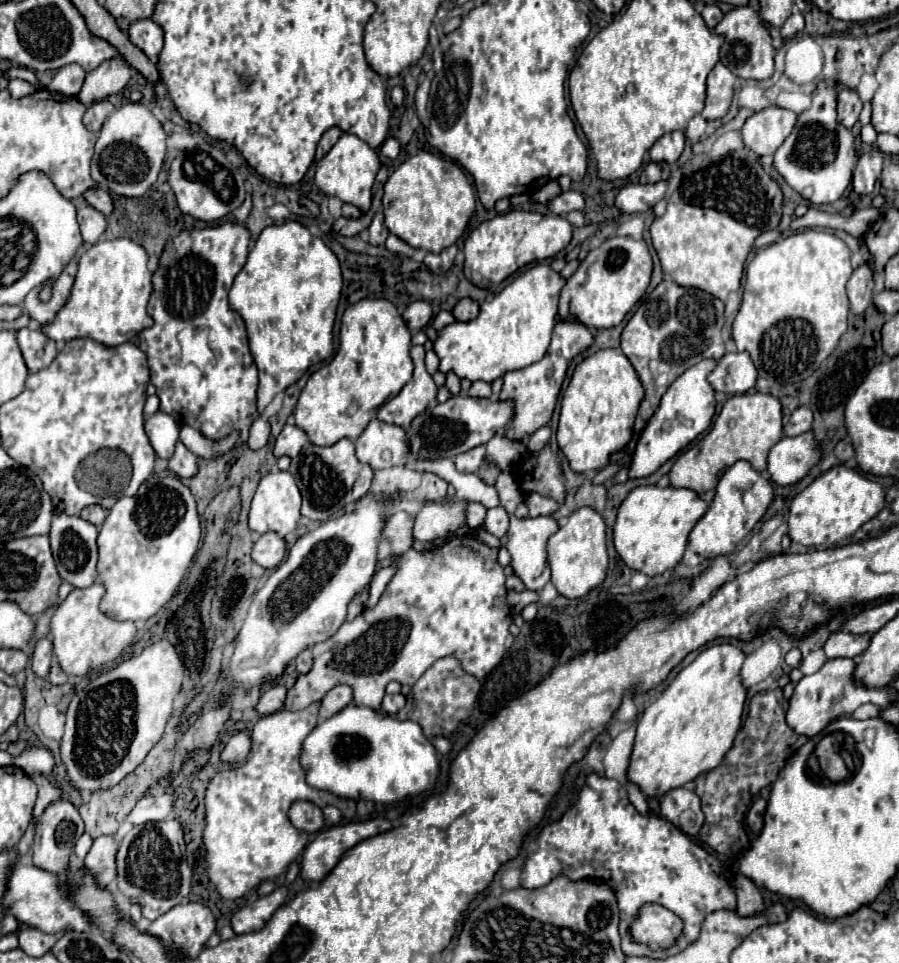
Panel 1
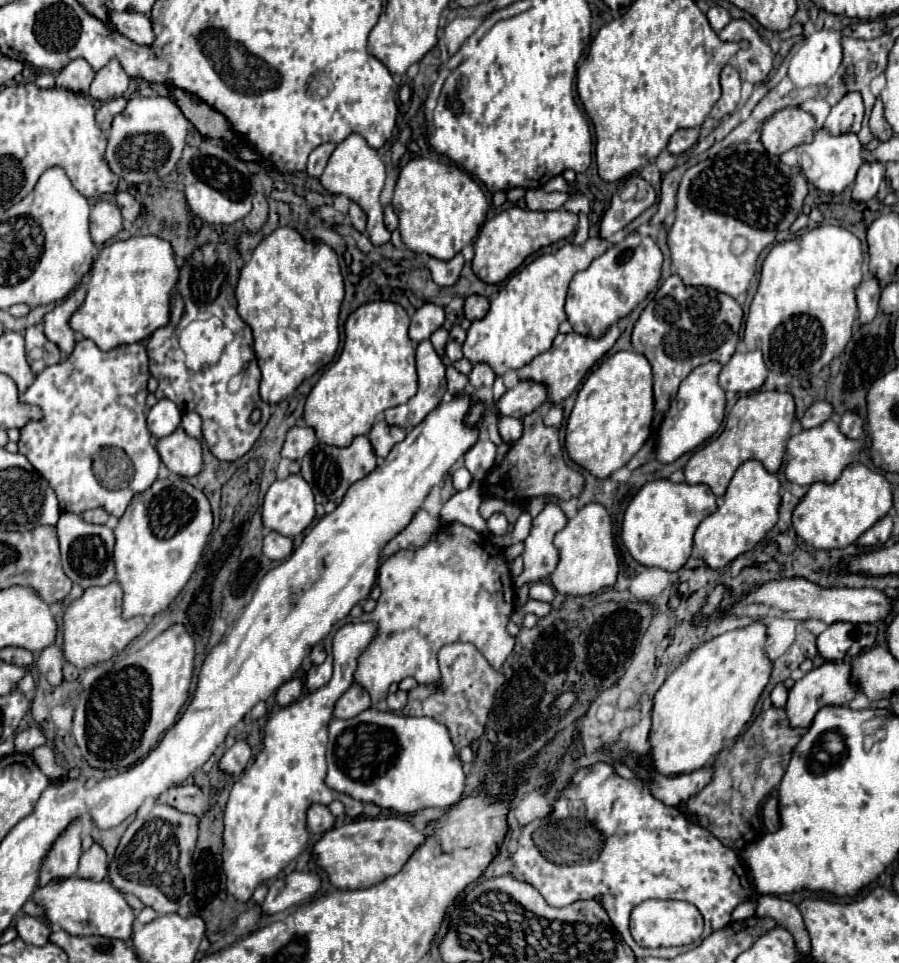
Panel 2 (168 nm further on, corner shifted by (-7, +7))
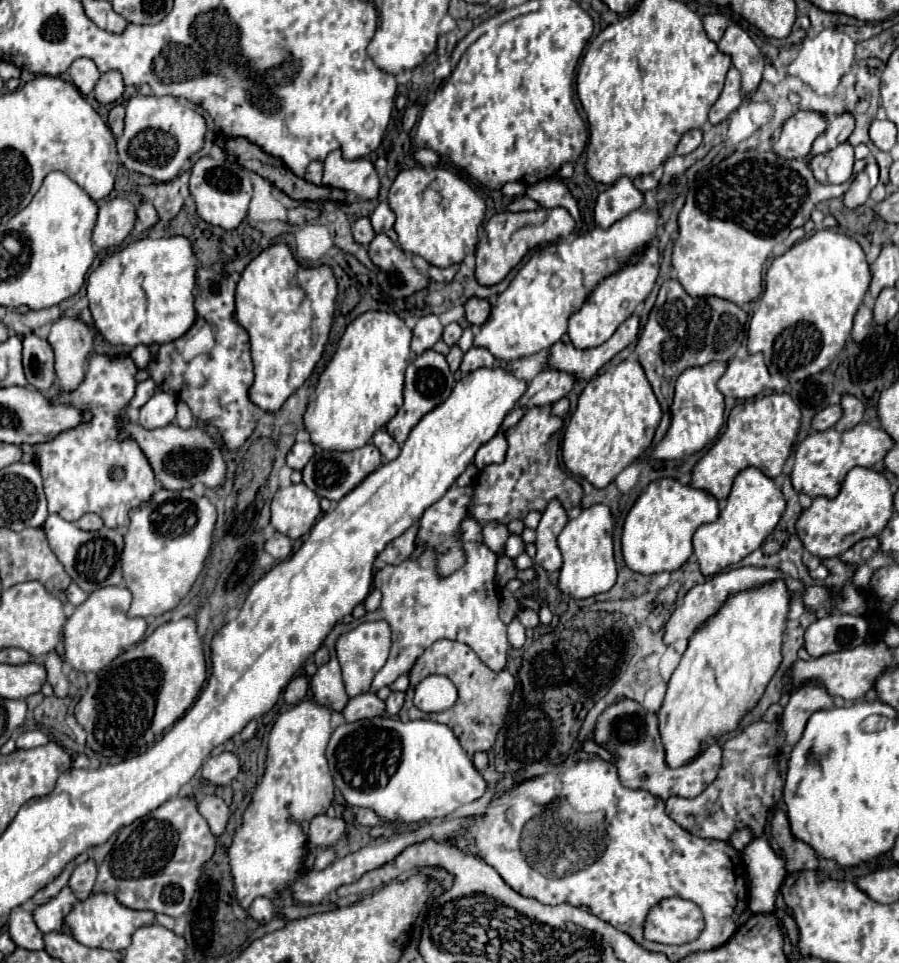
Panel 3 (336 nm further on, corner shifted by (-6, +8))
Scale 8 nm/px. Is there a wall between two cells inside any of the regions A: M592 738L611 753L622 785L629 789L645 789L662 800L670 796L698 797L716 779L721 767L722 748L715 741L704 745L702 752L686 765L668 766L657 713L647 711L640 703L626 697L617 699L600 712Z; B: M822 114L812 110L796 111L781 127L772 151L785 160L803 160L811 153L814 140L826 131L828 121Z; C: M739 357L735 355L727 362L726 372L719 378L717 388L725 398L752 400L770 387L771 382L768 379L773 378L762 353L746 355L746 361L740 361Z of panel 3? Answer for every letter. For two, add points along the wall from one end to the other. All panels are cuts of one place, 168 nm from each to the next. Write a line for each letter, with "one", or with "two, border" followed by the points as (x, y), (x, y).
A: one
B: one
C: one

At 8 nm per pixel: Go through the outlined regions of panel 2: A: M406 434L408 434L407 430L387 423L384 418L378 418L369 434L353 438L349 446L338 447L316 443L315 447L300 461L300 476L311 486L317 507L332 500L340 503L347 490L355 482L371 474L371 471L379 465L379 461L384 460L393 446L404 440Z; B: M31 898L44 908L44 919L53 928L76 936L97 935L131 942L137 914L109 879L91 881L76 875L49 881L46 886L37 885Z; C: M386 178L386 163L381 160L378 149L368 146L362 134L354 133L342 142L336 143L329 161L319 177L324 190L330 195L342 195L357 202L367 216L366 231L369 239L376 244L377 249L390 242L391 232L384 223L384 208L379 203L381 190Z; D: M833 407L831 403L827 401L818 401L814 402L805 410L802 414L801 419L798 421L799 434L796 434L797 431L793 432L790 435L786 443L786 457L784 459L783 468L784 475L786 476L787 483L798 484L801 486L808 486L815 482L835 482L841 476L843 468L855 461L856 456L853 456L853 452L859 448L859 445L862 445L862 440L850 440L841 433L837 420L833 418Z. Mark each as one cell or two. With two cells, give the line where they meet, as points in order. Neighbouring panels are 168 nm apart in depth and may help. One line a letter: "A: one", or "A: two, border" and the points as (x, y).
A: two, border (367, 435), (373, 453), (379, 460)
B: one
C: one
D: two, border (832, 418), (814, 427), (801, 429)

